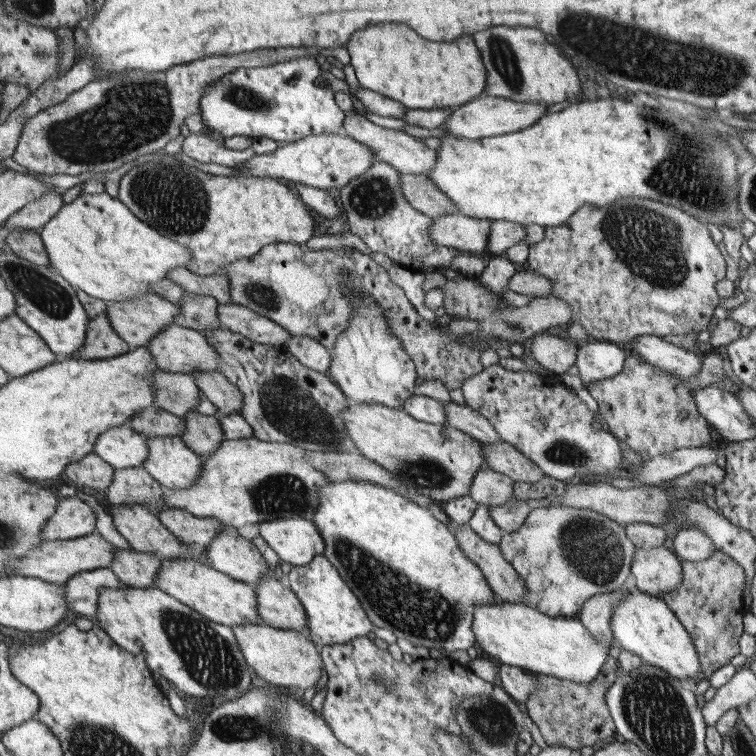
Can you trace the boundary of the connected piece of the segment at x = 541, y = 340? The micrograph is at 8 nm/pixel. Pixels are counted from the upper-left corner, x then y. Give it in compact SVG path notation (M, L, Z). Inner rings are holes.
M543 332L527 342L527 354L531 360L543 366L549 376L559 378L561 374L567 374L571 366L575 366L577 346Z

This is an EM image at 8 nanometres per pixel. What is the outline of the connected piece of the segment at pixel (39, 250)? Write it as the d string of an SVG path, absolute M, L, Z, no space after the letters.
M11 232L11 234L5 234L3 238L15 256L19 256L31 264L49 268L47 254L41 246L41 238L37 232Z

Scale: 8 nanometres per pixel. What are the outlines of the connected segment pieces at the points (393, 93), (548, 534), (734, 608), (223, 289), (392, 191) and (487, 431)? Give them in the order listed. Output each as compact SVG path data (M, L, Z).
M383 24L351 34L347 52L359 88L383 94L385 98L403 104L407 110L459 108L483 96L483 90L487 88L487 70L471 36L457 38L449 44L427 42L407 26Z
M535 508L523 526L515 532L503 532L499 542L503 558L515 568L515 572L525 580L525 602L549 618L575 618L583 604L599 594L617 592L625 578L631 574L631 562L635 554L635 544L629 540L625 528L603 514L577 510L577 508Z
M715 552L707 560L681 562L681 568L681 586L677 590L665 592L661 598L691 636L701 660L703 674L713 674L739 654L739 638L741 634L745 634L741 624L741 618L745 616L741 596L745 584L743 566L739 566L731 556Z
M179 268L179 270L171 270L165 280L177 284L187 294L211 296L211 298L215 298L215 302L219 306L221 304L229 304L229 282L227 282L227 276L221 276L221 286L219 286L217 278L209 278L209 276L203 278L203 276L191 274L187 268Z
M373 162L369 170L341 188L339 206L345 210L349 234L357 236L361 244L365 244L373 254L385 254L393 264L415 272L441 272L447 274L447 266L463 252L437 246L431 242L427 230L431 228L431 220L419 210L415 210L401 190L401 174L387 162Z
M453 402L443 404L443 408L445 408L445 414L447 414L447 424L451 428L457 428L457 430L469 434L471 438L479 440L481 444L503 442L503 438L495 430L495 426L485 416L477 414L473 408L457 406Z

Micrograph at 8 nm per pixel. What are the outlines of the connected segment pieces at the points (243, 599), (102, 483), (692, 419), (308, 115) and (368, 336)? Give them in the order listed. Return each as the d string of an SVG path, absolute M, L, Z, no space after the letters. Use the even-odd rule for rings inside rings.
M169 558L163 560L163 566L155 578L155 588L163 590L165 594L177 598L179 602L187 604L191 610L203 614L211 622L223 626L241 626L241 624L263 624L257 606L257 592L255 586L247 582L233 580L231 576L205 566L195 558Z
M87 454L83 460L71 462L65 468L65 476L69 482L75 482L77 486L107 490L115 478L115 468L97 454Z
M627 354L619 374L599 382L589 382L587 390L599 406L597 418L605 430L621 444L639 452L645 460L659 454L671 454L681 448L703 448L711 442L709 424L697 412L687 384L681 378L661 372L631 354Z
M313 56L261 68L233 70L205 90L199 110L203 124L211 132L217 132L213 140L219 142L233 136L247 136L253 140L265 136L277 144L289 144L311 134L339 134L345 118L345 112L333 102L329 84L321 80Z
M345 284L339 288L339 292L349 300L353 316L349 328L339 334L335 348L329 348L331 366L327 376L339 384L347 400L383 404L387 408L401 410L403 404L413 396L413 386L419 382L413 362L407 358L401 342L391 336L381 308L377 308L367 294L355 294L355 290L349 290Z

